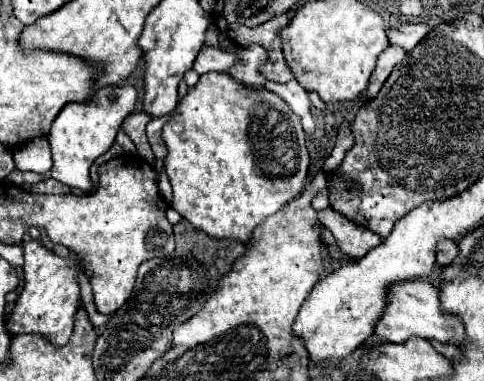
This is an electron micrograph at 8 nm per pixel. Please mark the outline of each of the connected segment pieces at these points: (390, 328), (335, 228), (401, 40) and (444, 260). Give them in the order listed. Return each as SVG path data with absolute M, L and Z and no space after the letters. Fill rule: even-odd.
M406 281L406 283L392 285L388 293L388 307L380 323L376 325L376 335L392 343L404 343L410 337L434 339L434 341L452 343L452 345L466 343L466 331L464 331L462 319L450 315L440 307L440 289L428 281Z
M334 209L318 211L318 219L322 221L324 227L332 231L332 235L338 239L338 247L352 259L364 257L370 249L378 247L384 241L380 235L344 219Z
M406 23L400 27L388 29L388 41L390 45L398 45L406 51L412 51L420 43L420 39L428 35L428 31L432 31L432 27L426 23Z
M442 239L438 243L438 265L450 265L454 259L456 259L456 253L458 253L458 245L456 241L446 241Z

